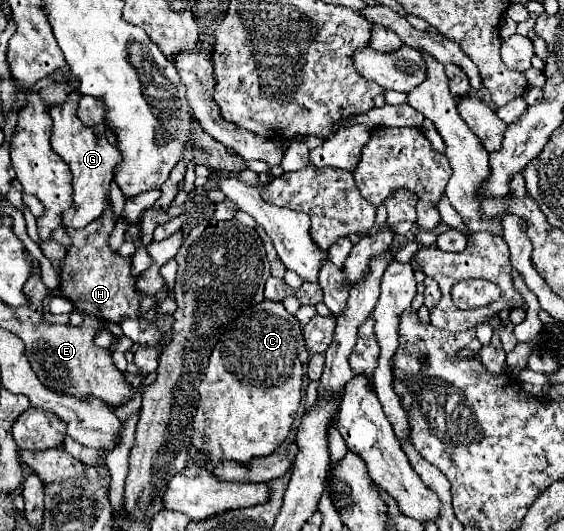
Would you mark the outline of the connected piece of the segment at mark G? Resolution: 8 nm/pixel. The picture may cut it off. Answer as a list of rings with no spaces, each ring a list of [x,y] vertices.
[[[72,91],[70,97],[62,105],[50,105],[48,107],[48,113],[54,121],[52,147],[70,165],[70,171],[74,175],[74,181],[72,181],[74,203],[72,203],[72,209],[64,211],[64,215],[62,215],[64,225],[74,227],[74,229],[86,227],[90,221],[98,219],[100,213],[106,209],[108,189],[110,189],[110,181],[114,175],[114,167],[122,161],[122,157],[118,155],[118,149],[108,143],[106,135],[102,135],[102,139],[98,139],[96,127],[102,127],[102,125],[84,127],[84,123],[78,119],[78,115],[76,115],[78,99],[82,99],[82,93]]]

